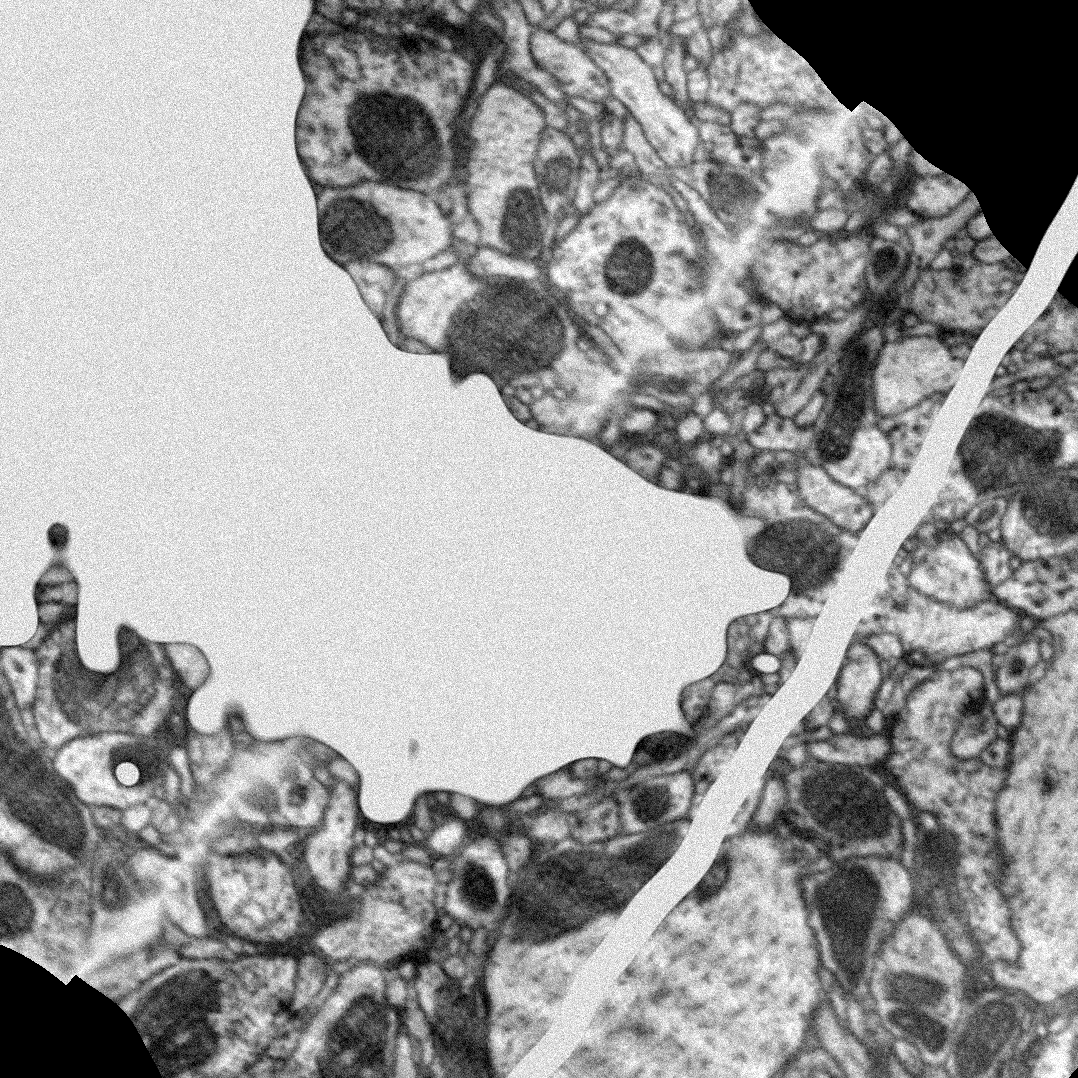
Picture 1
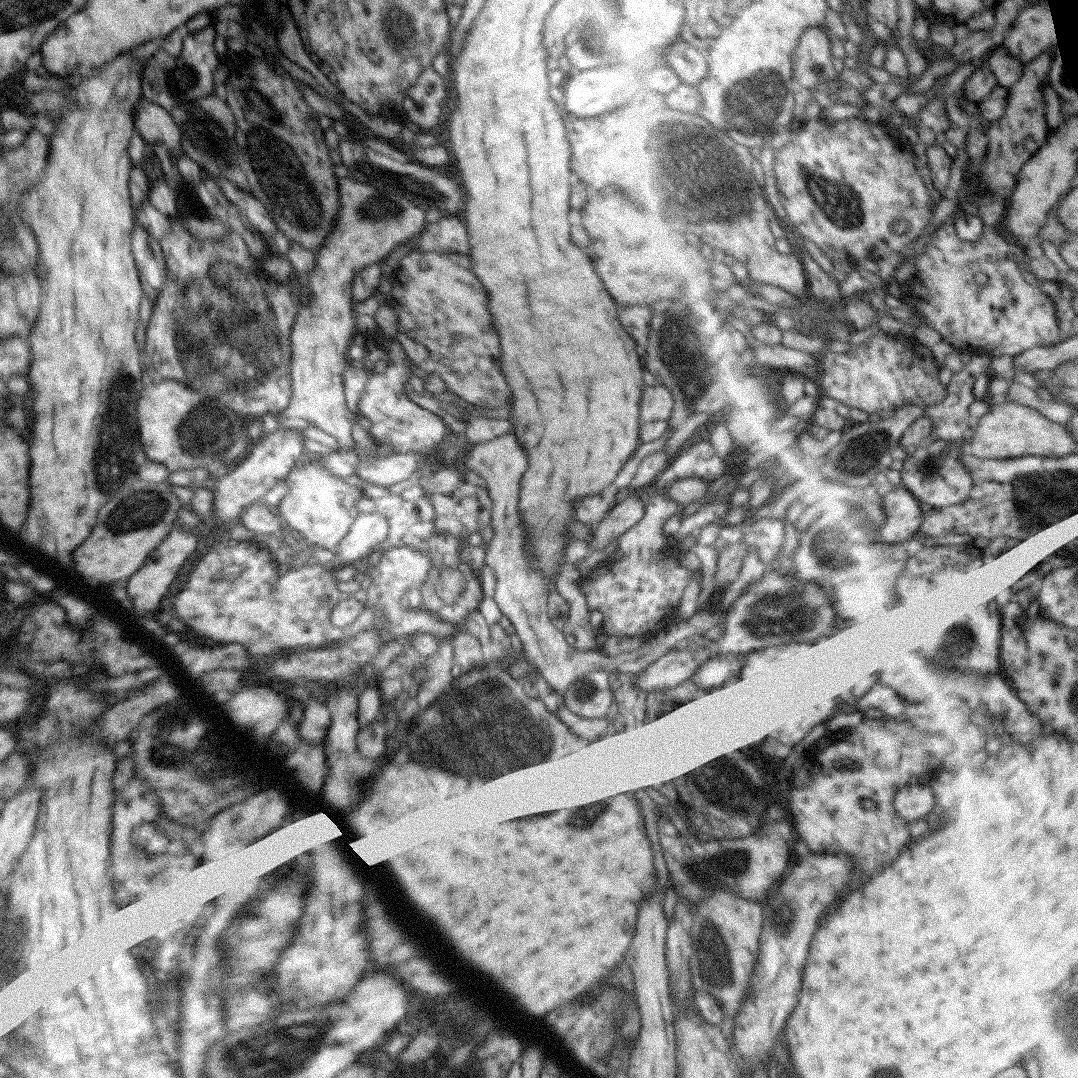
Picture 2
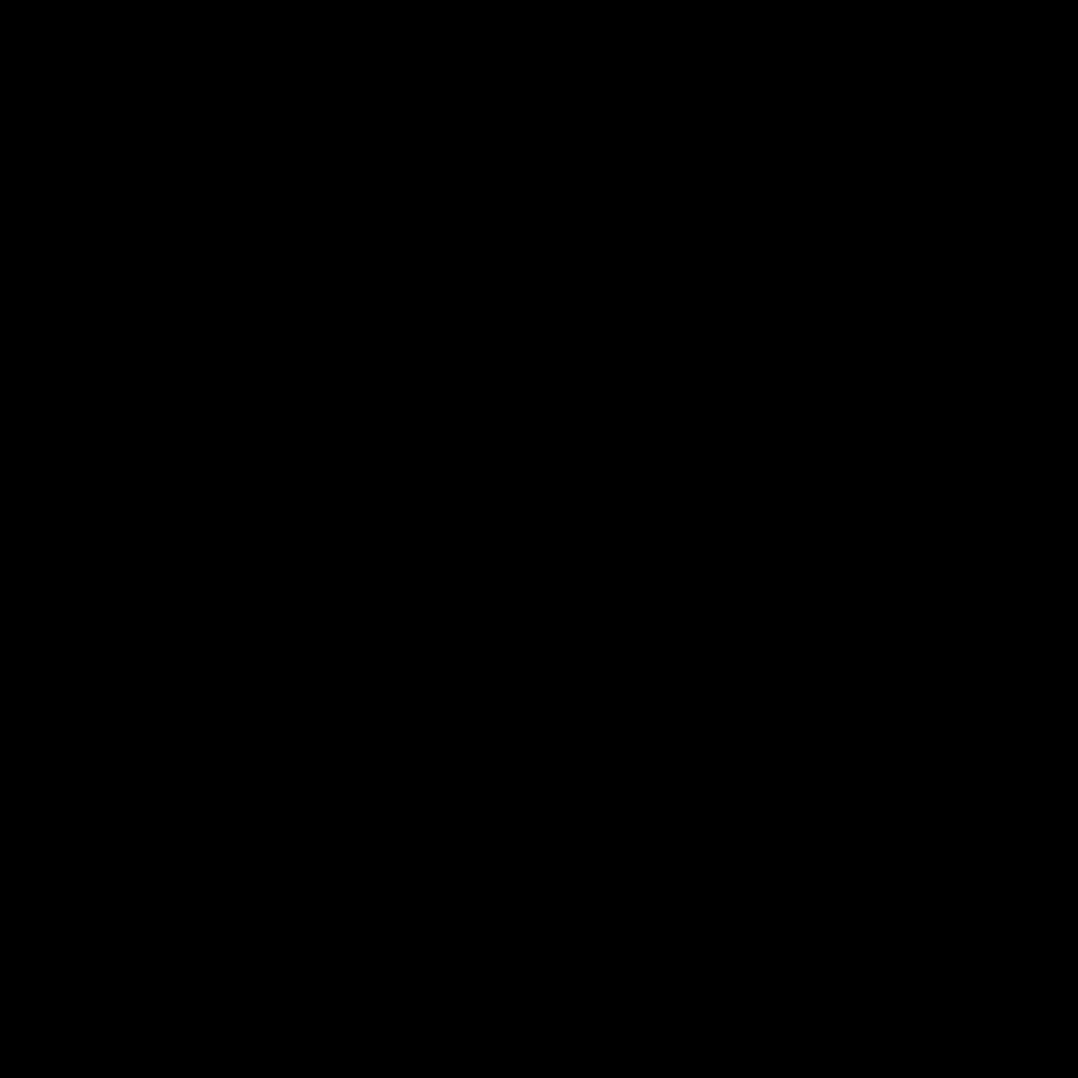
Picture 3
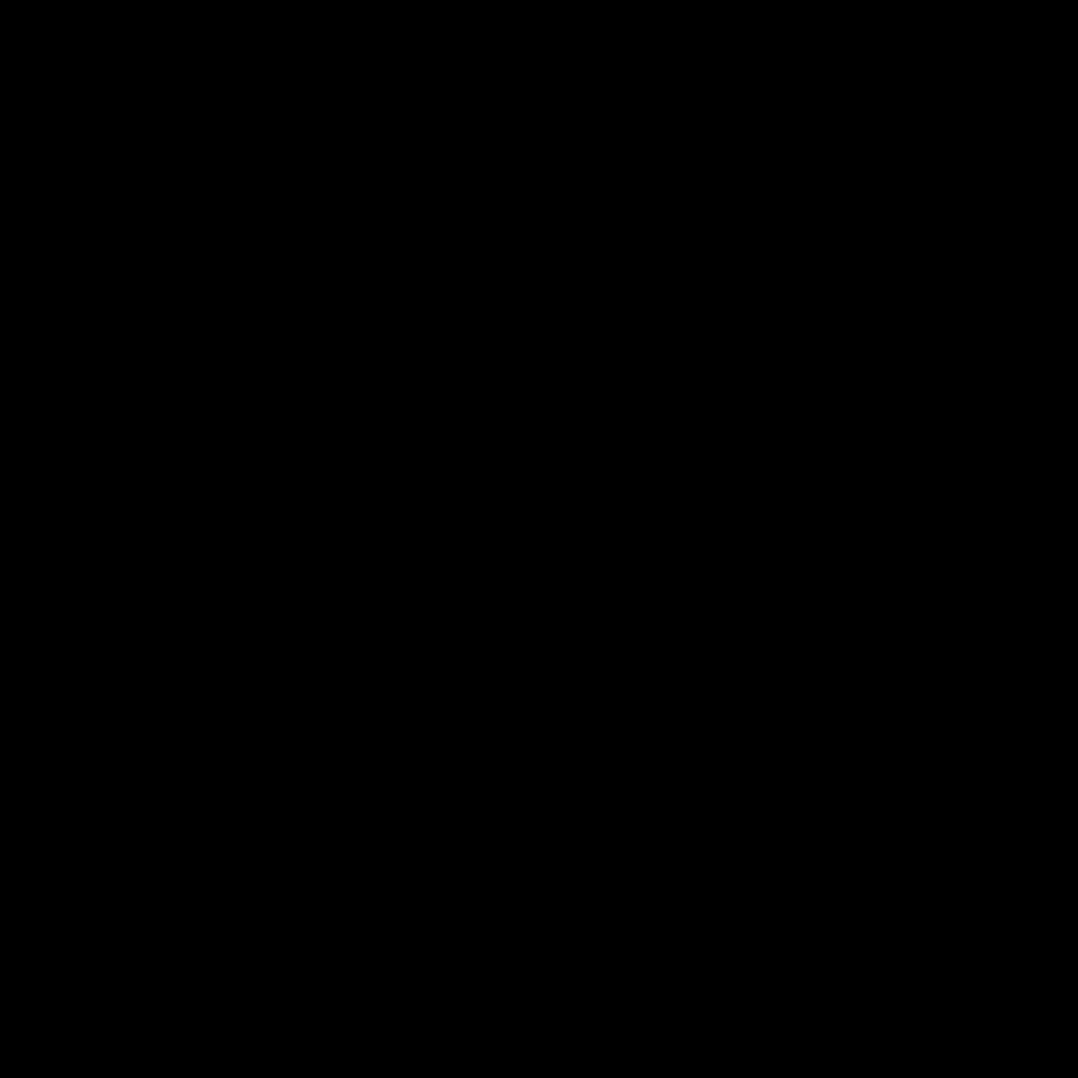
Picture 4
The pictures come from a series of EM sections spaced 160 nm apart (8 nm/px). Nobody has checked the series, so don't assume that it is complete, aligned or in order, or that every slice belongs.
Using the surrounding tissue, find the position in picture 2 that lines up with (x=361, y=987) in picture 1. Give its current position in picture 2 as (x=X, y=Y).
(x=253, y=709)

